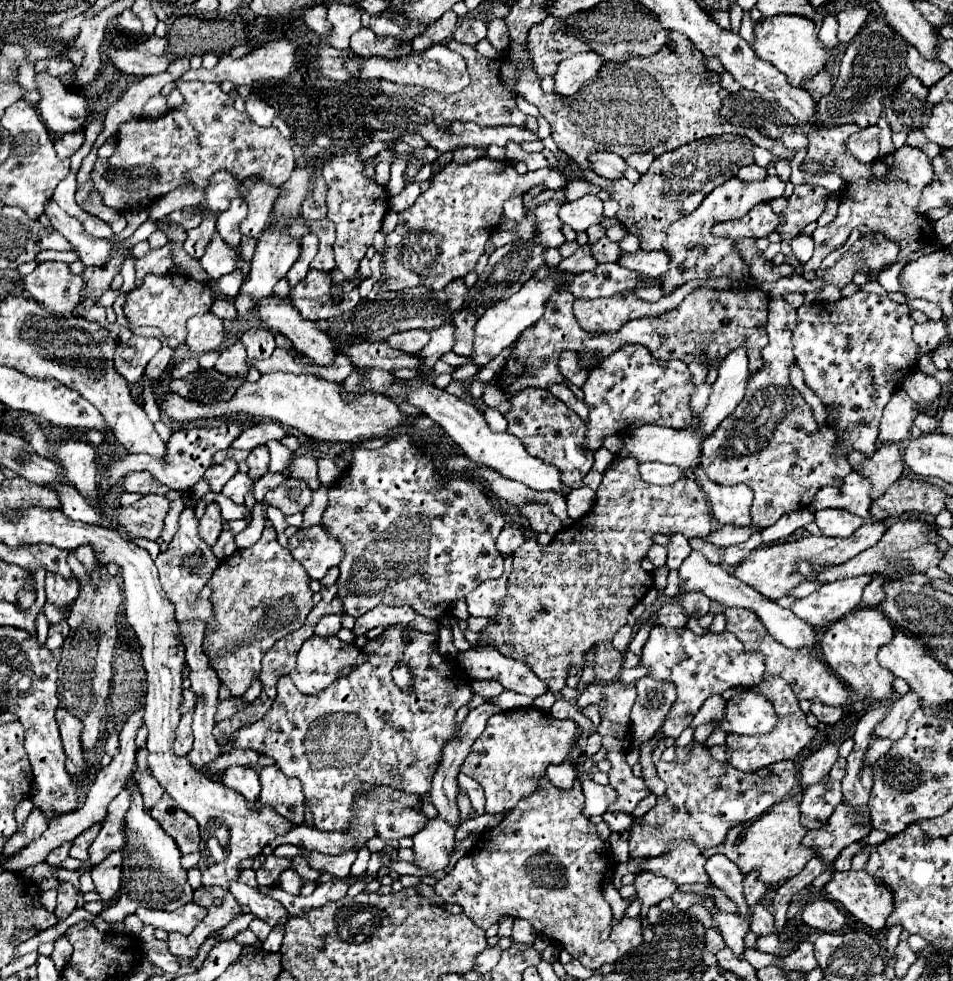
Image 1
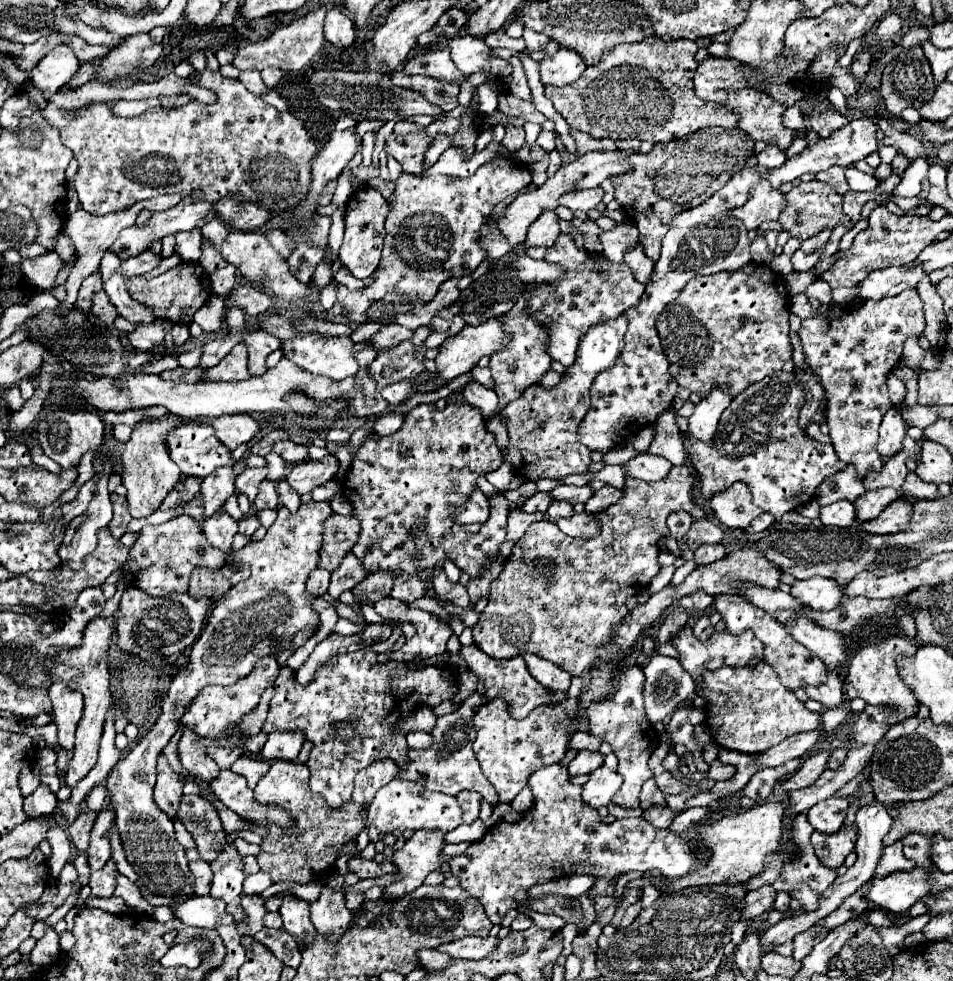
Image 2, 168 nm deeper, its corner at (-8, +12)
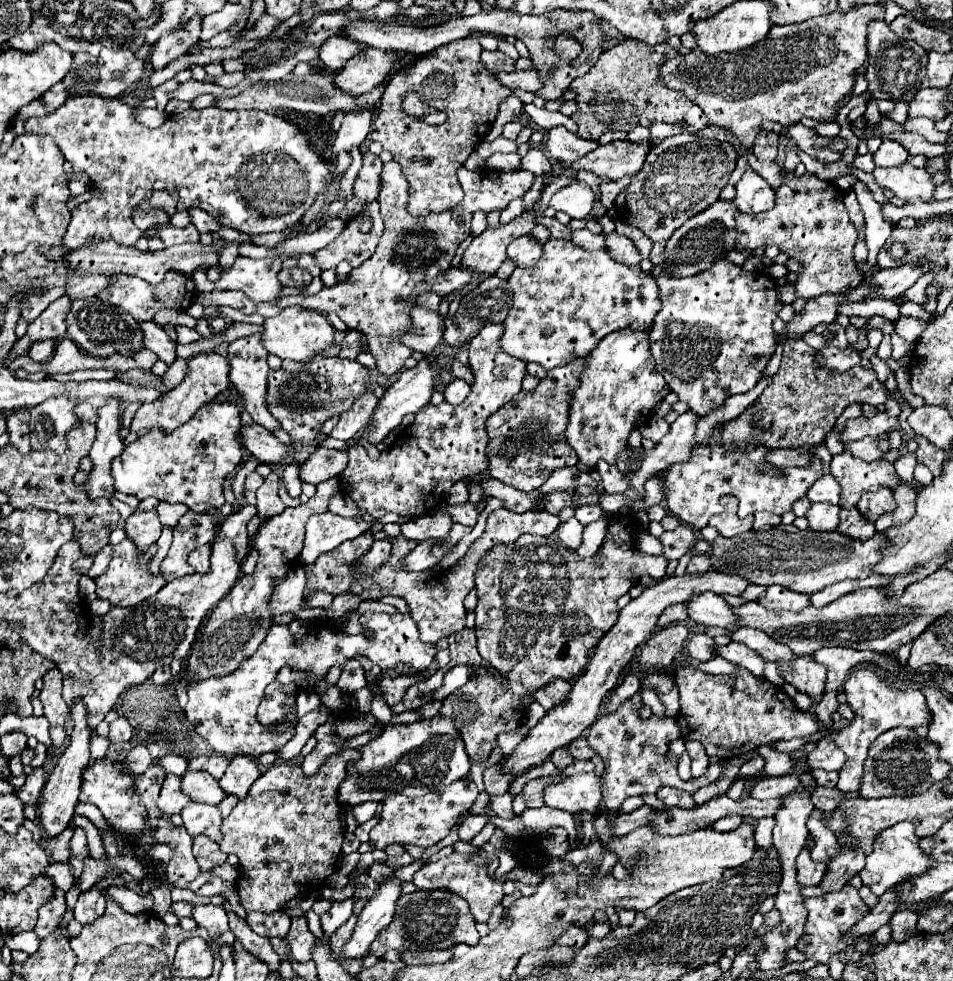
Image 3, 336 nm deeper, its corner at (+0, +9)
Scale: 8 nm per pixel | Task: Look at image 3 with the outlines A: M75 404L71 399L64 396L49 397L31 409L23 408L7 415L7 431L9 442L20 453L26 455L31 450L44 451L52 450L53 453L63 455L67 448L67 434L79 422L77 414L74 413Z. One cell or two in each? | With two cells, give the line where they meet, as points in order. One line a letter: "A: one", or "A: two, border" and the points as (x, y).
A: two, border (30, 410), (28, 436), (31, 449)

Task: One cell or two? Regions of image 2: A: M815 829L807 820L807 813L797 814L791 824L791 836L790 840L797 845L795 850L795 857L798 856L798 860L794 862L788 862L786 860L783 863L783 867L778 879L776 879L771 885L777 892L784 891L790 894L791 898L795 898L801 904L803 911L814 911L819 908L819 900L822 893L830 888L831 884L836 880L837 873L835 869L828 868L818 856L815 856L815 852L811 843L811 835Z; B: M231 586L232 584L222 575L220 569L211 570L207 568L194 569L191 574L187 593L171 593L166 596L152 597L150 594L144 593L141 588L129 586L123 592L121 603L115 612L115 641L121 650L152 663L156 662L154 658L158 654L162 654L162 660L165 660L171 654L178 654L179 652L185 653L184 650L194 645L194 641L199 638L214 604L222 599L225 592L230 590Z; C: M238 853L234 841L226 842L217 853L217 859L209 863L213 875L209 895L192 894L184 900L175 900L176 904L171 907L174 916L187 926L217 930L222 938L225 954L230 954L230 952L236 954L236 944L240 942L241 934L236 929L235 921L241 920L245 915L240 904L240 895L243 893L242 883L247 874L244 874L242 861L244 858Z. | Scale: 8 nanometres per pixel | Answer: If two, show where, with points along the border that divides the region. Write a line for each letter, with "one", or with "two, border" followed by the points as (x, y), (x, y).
A: one
B: two, border (187, 593), (198, 597), (208, 597), (214, 603)
C: two, border (209, 895), (219, 898), (235, 920)

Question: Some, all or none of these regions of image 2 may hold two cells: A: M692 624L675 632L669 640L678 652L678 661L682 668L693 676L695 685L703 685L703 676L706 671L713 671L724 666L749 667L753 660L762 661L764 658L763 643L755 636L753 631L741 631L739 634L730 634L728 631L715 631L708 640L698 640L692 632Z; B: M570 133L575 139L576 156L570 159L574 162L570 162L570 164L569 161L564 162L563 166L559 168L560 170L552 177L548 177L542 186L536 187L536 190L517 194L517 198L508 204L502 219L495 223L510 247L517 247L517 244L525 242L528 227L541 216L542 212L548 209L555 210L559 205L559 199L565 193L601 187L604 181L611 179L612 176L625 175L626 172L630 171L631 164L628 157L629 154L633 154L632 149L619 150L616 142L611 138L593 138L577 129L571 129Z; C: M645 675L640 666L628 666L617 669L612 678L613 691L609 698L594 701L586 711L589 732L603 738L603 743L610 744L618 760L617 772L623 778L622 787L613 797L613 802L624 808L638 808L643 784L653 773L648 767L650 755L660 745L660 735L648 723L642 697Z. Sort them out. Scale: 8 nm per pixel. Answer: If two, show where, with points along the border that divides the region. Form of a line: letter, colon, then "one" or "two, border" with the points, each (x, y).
A: one
B: two, border (617, 149), (588, 151), (576, 156)
C: one

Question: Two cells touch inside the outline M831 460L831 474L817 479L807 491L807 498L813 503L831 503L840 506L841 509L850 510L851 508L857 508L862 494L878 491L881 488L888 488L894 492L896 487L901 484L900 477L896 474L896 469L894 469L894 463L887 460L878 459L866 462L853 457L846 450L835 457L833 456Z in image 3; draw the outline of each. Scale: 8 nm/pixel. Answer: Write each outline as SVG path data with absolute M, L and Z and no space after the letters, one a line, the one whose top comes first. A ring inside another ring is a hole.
M846 450L833 456L831 460L831 475L840 484L838 506L841 509L857 508L864 493L878 491L881 488L888 488L894 492L901 484L894 463L887 460L866 462L853 457Z
M831 474L824 475L810 486L809 491L807 491L807 498L813 503L824 502L838 505L840 492L838 480L834 479Z

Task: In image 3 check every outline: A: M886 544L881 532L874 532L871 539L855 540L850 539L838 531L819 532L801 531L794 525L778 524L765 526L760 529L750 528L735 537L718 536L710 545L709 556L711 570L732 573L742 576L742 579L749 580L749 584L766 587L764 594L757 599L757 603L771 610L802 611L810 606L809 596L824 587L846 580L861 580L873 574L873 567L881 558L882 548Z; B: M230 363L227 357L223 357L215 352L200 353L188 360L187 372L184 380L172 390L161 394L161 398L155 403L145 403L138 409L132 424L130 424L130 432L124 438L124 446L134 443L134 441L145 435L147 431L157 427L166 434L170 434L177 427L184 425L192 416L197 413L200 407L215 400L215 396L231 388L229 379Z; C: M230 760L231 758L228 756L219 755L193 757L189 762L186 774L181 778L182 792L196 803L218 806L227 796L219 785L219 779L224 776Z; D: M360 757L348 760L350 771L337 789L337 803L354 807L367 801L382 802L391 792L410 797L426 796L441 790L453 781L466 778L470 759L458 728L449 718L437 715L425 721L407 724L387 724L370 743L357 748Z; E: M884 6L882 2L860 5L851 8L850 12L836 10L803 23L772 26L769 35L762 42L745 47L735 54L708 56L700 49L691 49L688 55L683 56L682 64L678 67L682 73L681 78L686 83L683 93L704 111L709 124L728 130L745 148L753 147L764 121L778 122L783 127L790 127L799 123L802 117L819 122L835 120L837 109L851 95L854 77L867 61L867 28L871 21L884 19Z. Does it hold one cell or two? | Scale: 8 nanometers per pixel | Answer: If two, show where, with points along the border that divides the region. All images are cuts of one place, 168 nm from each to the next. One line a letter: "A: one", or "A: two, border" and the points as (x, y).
A: two, border (766, 587), (772, 584), (779, 584), (785, 588), (809, 595)
B: one
C: two, border (188, 768), (191, 770), (207, 771), (218, 780)
D: one
E: one

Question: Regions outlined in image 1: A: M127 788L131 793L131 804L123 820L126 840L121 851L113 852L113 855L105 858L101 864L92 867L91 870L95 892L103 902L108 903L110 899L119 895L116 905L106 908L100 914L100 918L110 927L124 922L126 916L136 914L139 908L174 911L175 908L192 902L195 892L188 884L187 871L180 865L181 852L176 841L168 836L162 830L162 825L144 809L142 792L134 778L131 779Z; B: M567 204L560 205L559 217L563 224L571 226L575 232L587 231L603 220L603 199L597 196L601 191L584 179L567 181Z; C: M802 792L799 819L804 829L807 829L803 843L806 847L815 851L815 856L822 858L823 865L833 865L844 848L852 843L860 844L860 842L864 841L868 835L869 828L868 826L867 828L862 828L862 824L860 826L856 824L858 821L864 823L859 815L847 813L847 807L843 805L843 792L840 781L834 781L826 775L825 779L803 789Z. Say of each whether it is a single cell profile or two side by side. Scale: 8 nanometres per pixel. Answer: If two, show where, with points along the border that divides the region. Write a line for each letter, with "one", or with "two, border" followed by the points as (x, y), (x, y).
A: two, border (121, 851), (121, 873), (118, 894)
B: two, border (596, 195), (587, 194), (569, 200)
C: two, border (842, 803), (833, 810), (825, 826), (807, 831)

